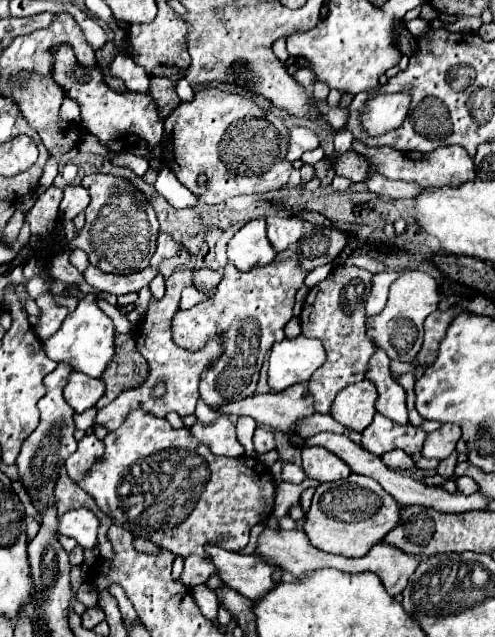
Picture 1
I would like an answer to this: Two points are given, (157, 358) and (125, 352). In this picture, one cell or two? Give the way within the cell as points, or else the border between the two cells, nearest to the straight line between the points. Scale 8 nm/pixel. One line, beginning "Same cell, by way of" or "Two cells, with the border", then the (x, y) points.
Two cells, with the border (122, 392), (128, 389), (137, 389), (137, 386), (140, 386), (141, 382), (144, 382), (145, 378), (149, 375), (148, 362), (136, 349), (133, 334)

